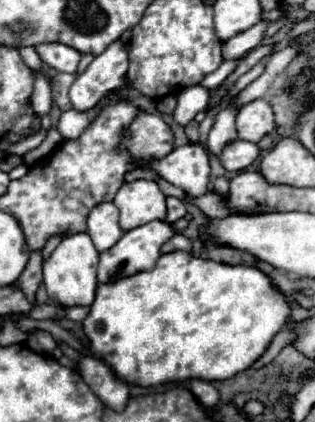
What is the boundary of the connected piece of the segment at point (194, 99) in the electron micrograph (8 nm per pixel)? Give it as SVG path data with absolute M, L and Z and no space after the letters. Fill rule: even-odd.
M196 84L196 86L188 86L178 94L178 106L174 110L174 120L182 126L186 126L190 120L194 120L194 116L200 110L208 108L208 100L210 100L210 90Z

